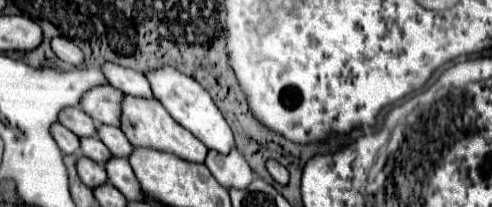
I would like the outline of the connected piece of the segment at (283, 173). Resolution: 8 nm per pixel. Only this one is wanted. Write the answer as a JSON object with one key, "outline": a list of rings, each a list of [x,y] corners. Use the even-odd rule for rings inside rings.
{"outline":[[[268,159],[268,161],[266,161],[266,169],[268,169],[268,173],[274,177],[274,181],[278,181],[278,183],[288,183],[288,171],[286,171],[278,161]]]}

